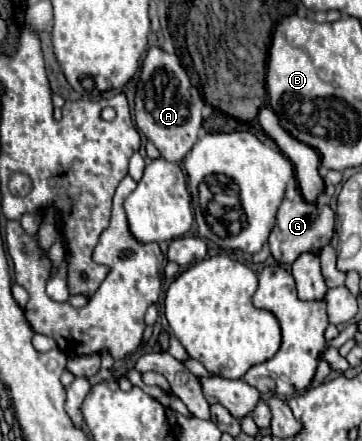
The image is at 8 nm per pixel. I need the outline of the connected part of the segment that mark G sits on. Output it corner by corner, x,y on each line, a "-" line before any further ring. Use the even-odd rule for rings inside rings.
283,200
277,212
277,226
269,236
269,248
273,258
281,266
285,266
285,264
293,264
305,252
319,254
321,248
329,244
329,240
333,238
333,232
335,232
335,212
331,210
331,206
315,204
315,202
307,204
305,200
301,202

